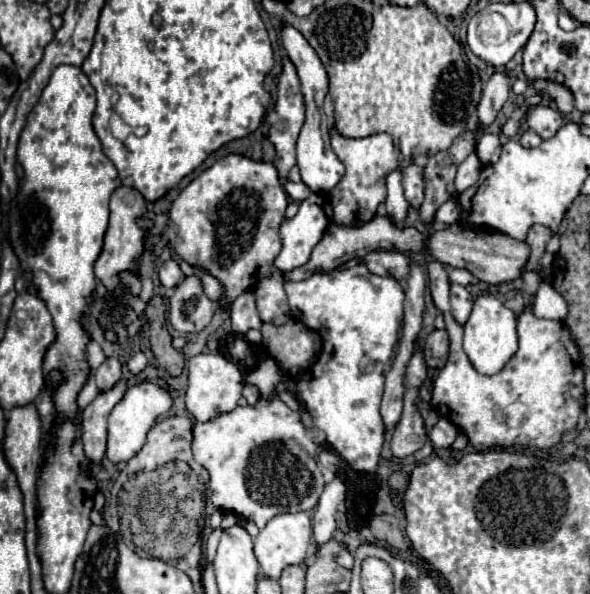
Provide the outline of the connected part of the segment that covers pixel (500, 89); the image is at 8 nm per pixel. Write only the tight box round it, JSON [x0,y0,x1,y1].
[477,72,511,124]

